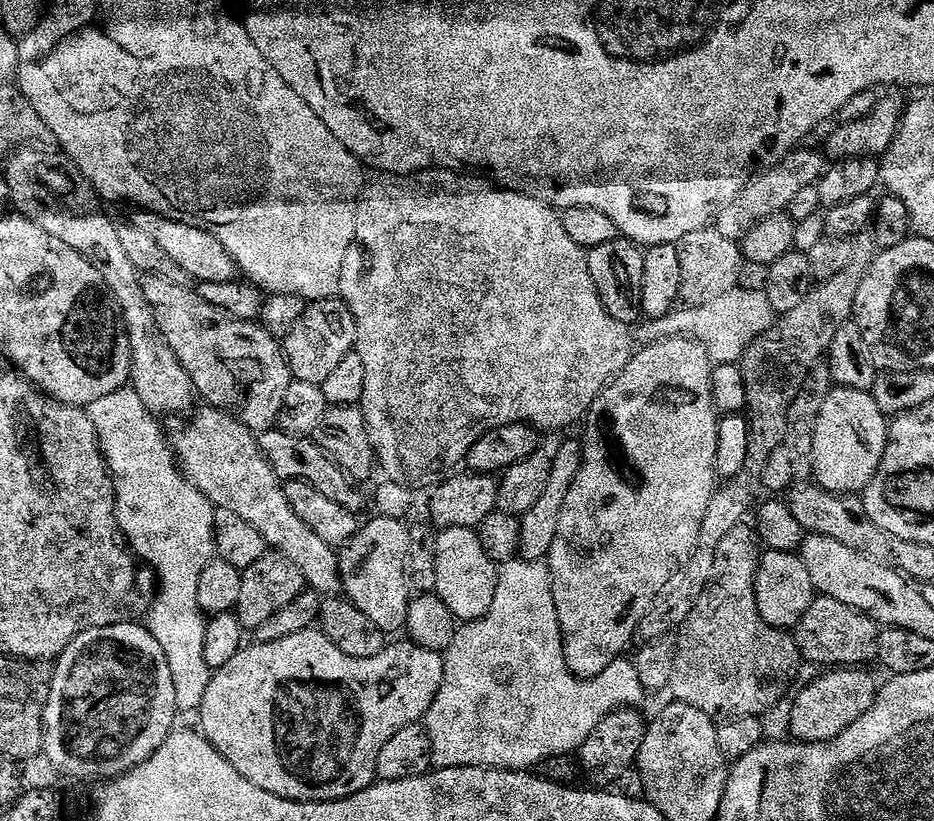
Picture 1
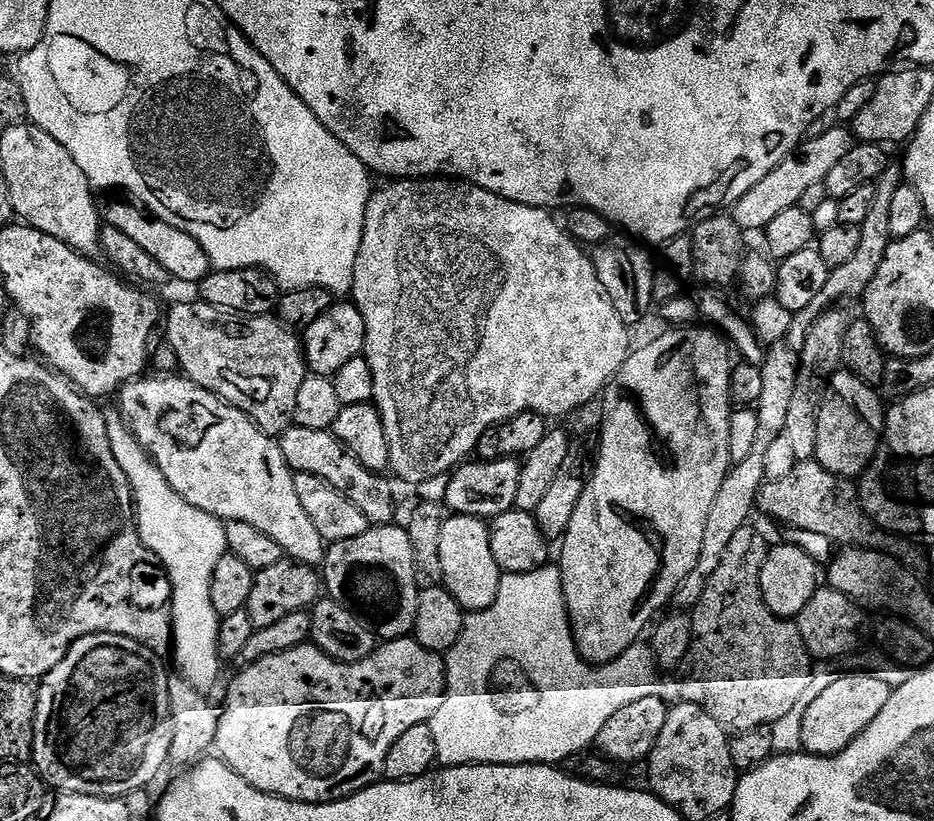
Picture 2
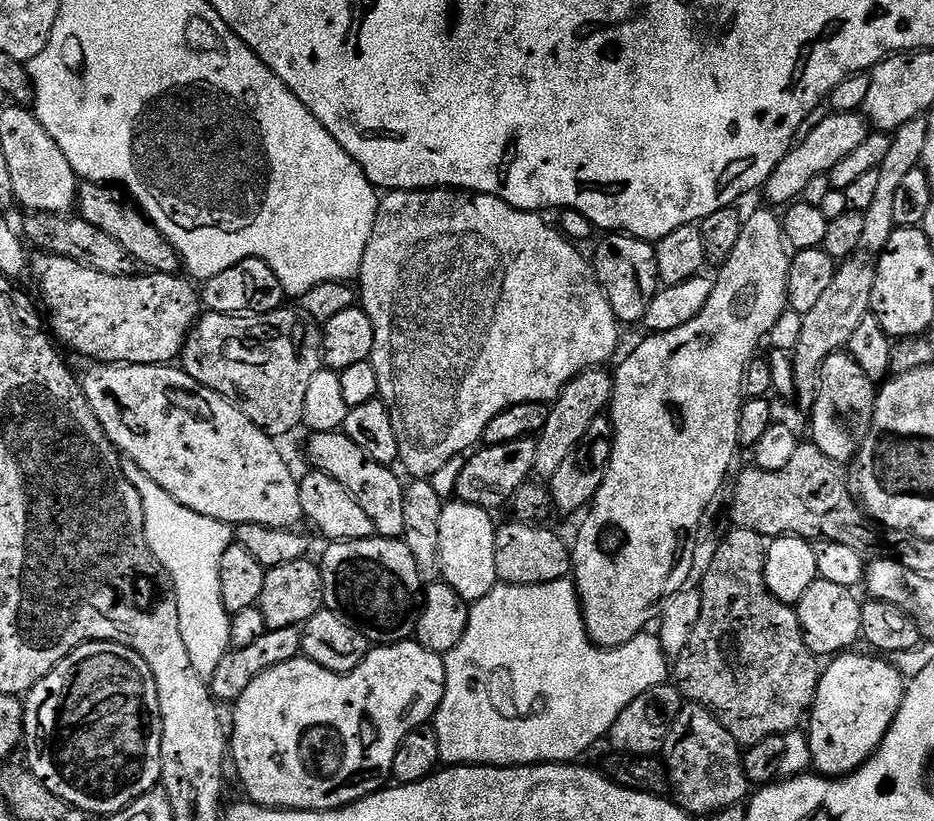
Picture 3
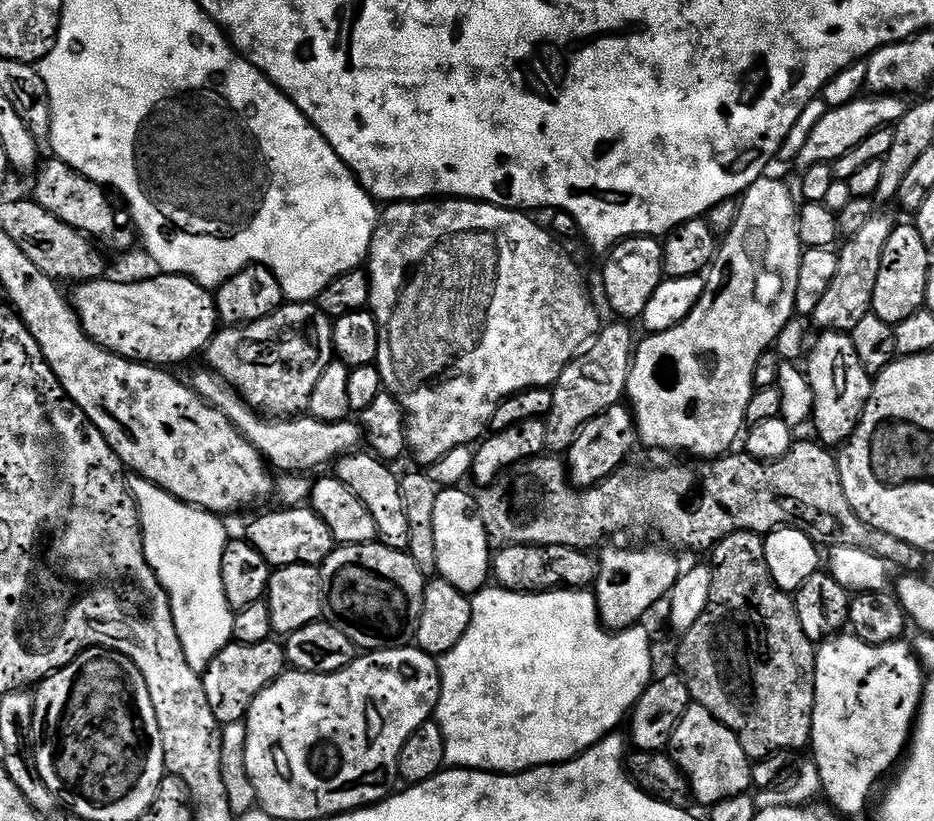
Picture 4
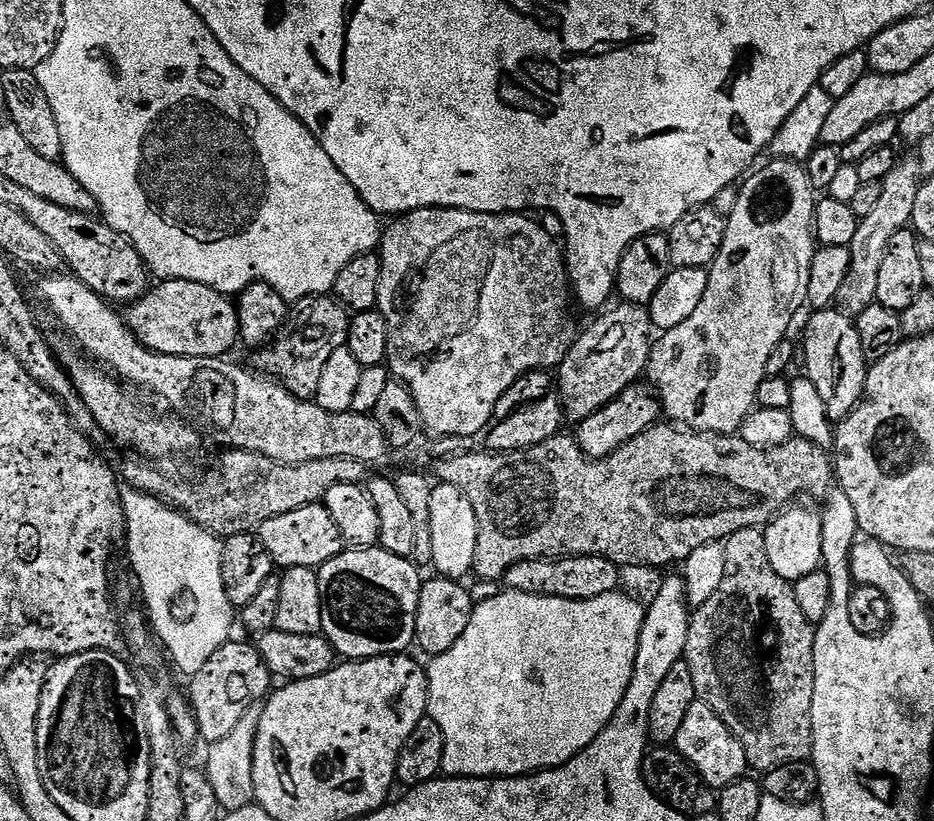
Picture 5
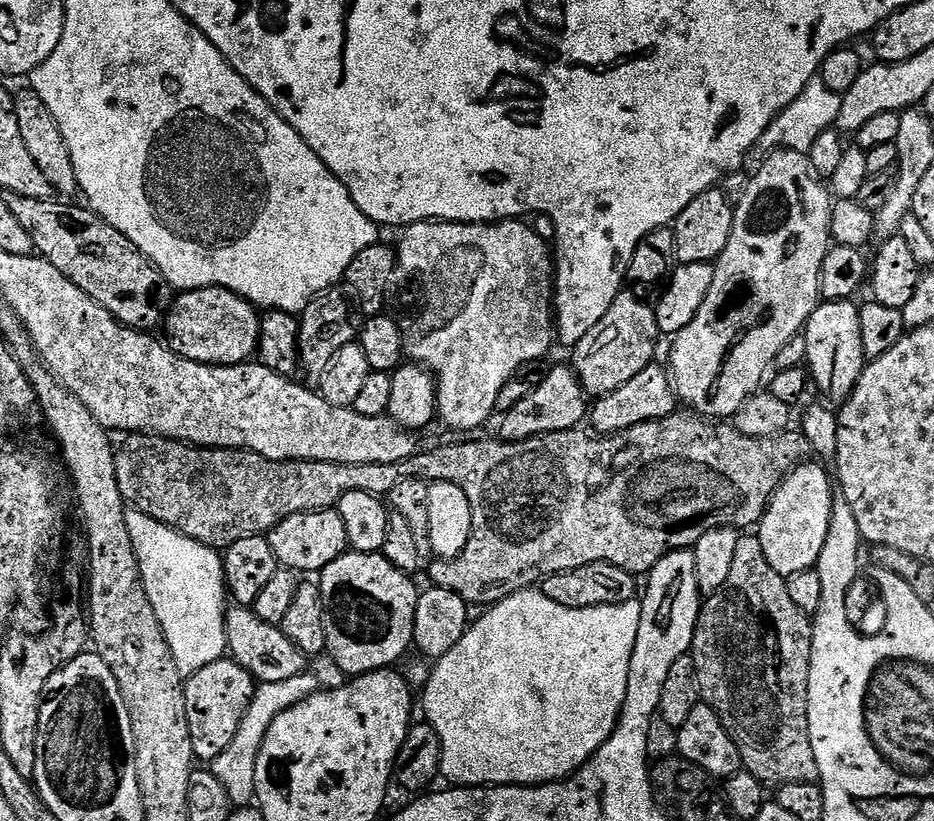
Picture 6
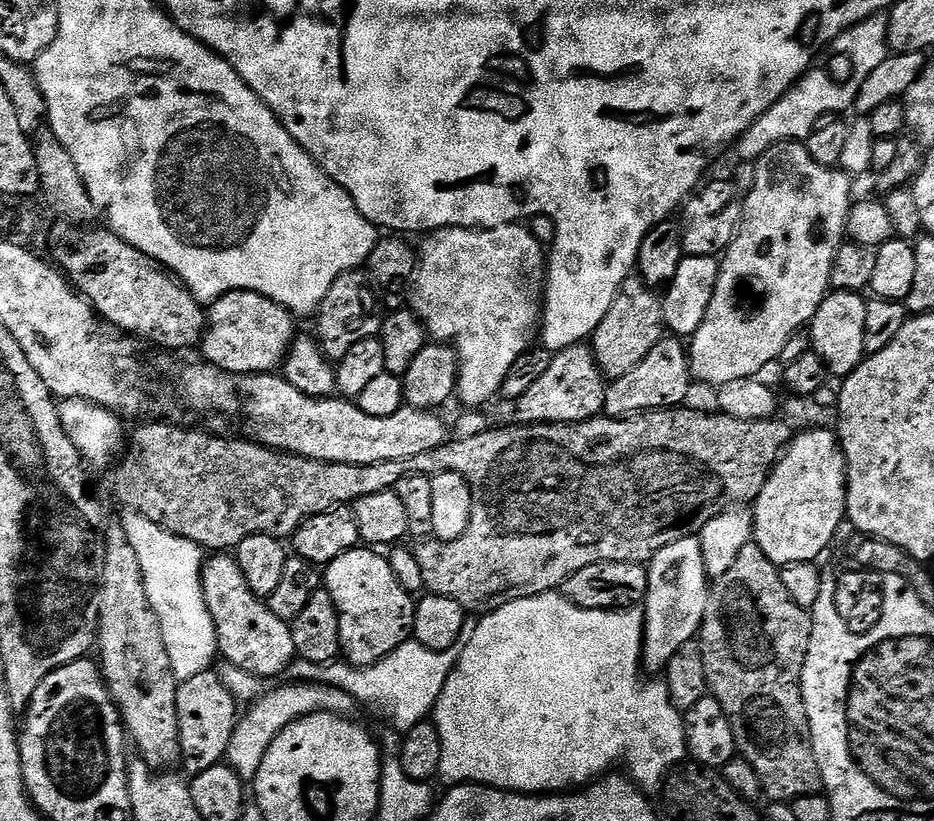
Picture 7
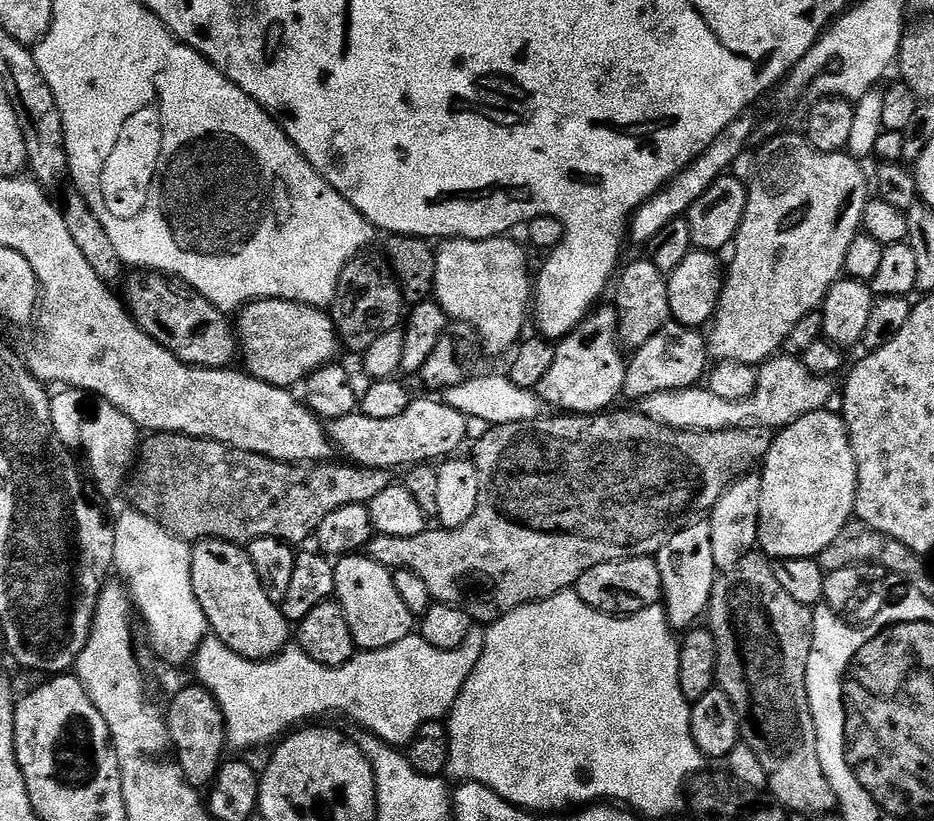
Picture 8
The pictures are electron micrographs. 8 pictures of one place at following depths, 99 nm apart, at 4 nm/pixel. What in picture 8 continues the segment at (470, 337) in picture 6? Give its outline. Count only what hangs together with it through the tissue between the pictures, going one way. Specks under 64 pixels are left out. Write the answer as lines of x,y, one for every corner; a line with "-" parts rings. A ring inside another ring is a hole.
503,235
489,240
445,240
435,249
434,299
442,306
449,321
468,324
480,335
480,342
485,353
511,353
525,335
524,323
527,320
529,323
530,309
534,304
534,276
533,273
528,273
525,245
508,239
512,238

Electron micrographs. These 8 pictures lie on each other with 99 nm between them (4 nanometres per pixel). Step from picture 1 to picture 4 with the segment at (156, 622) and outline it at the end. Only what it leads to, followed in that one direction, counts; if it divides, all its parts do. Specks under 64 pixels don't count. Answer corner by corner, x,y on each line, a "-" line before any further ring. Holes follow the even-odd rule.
129,475
128,489
140,511
146,562
168,596
186,662
190,662
190,670
203,674
217,654
233,643
234,609
226,602
226,590
222,590
222,554
230,533
217,513
183,504
146,478

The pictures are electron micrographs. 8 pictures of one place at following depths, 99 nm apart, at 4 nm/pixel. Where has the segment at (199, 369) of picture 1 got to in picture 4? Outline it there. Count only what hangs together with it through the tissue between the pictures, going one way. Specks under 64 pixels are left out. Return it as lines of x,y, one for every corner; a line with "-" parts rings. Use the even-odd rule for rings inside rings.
285,302
277,312
253,324
224,326
213,336
206,349
207,367
217,372
230,385
244,403
269,418
295,418
308,412
310,394
322,378
322,370
333,363
333,317
327,316
312,302

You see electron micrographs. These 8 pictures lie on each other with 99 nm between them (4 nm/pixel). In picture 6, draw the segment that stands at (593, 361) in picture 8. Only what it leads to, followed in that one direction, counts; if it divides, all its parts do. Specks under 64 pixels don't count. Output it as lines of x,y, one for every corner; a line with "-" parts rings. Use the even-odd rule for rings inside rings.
564,364
558,365
557,368
556,365
549,367
546,378
542,378
542,386
530,390
530,394
526,394
526,398
522,398
518,406
514,406
499,417
499,439
510,442
529,440
542,434
579,428
585,423
590,412
589,397
584,387
580,385
575,368

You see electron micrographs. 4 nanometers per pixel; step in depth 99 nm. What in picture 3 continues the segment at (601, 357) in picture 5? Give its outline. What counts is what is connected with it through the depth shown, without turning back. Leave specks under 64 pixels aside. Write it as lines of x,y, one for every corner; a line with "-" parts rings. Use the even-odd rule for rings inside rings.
603,367
588,368
563,388
559,396
551,401
546,418
546,426
535,437
536,449
534,450
535,475
540,478
550,478
560,469
562,461
570,455
570,450
582,442
582,434
590,430
590,422
601,415
612,403
612,382
614,379
611,371

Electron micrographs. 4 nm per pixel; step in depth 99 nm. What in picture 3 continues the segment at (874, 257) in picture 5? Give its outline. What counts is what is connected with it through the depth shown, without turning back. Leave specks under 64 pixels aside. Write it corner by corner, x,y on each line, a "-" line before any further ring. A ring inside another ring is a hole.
857,254
841,263
836,269
830,286
822,293
822,299
806,315
802,316
802,330
798,342
790,353
793,366
794,400
800,403
804,414
811,413
816,401
816,388
820,385
820,371
824,360
836,352
844,352
854,330
872,310
875,263
867,255

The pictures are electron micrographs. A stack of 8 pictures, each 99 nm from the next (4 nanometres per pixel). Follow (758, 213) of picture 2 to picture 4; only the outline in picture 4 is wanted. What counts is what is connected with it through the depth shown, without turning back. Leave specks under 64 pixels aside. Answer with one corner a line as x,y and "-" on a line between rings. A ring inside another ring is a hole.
864,94
859,100
850,102
846,106
829,108
825,116
810,130
806,144
794,161
795,167
803,170
815,164
831,165
838,158
842,158
842,154
846,154
852,147
858,146
858,142
862,142
862,138
874,134
874,130
895,126
902,118
902,114
906,114
910,107
909,101
904,100
907,99
903,95

